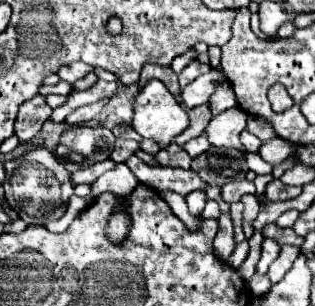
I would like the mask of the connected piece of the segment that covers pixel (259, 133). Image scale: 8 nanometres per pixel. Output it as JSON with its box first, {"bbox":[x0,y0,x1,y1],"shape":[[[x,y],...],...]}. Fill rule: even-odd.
{"bbox":[246,117,276,142],"shape":[[[248,117],[248,125],[246,125],[246,129],[263,142],[276,137],[276,133],[272,131],[272,125],[268,125],[267,122],[264,122],[264,119],[254,119],[254,117]]]}

